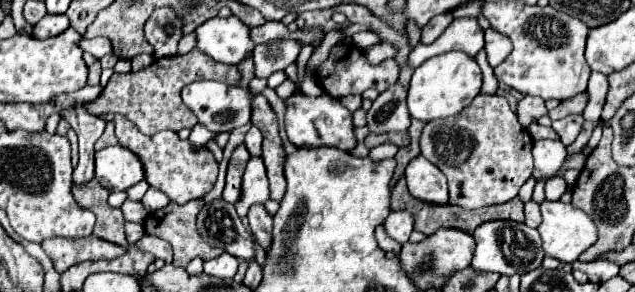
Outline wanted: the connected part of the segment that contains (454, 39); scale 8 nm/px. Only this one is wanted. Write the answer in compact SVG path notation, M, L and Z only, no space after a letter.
M461 17L453 19L453 23L429 45L419 43L411 55L409 55L409 65L419 67L427 59L447 53L447 51L463 51L471 57L475 57L483 49L483 29L479 27L475 17Z

